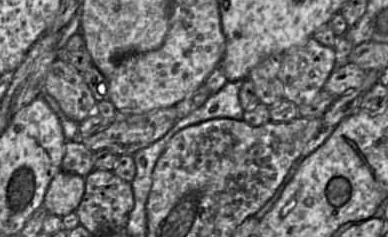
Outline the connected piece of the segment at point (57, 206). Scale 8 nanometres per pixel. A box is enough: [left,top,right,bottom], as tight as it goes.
[43,171,85,217]

